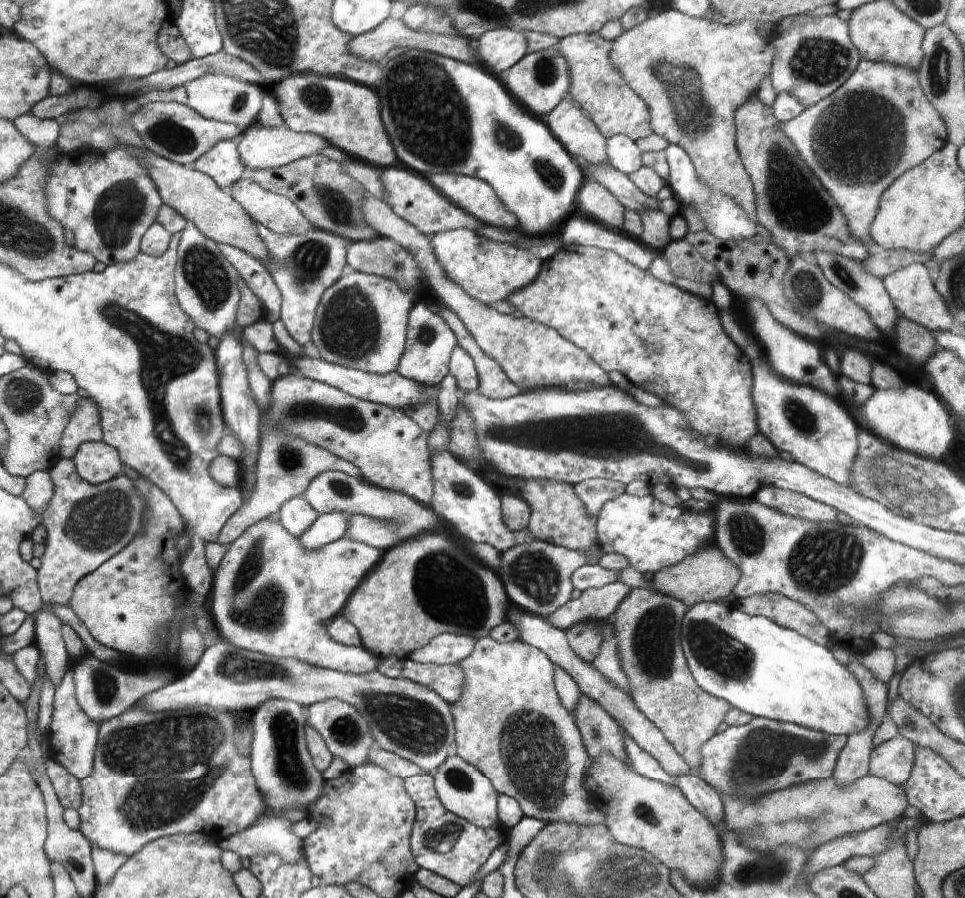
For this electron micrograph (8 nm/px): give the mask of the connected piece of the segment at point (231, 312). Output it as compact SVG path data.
M187 221L187 227L182 232L177 248L175 295L180 310L190 316L190 320L194 322L195 328L202 328L209 336L220 339L222 334L226 334L226 330L232 330L236 326L236 312L238 300L240 300L239 288L238 284L236 284L238 275L239 272L236 271L234 265L224 258L224 254L220 252L218 243L210 238L206 238L193 222Z

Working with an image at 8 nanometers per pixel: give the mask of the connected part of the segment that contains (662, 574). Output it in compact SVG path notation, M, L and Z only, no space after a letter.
M712 542L700 548L694 556L688 556L682 562L678 562L676 566L668 566L658 571L651 579L652 586L649 588L662 594L668 594L676 600L682 600L682 604L686 604L689 608L696 603L714 602L714 600L726 598L738 584L740 574L742 570L738 570L738 566L730 562L722 550Z

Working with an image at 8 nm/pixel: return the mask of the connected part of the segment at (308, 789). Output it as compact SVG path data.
M286 699L267 700L252 712L252 744L247 765L251 767L266 808L249 828L220 838L218 843L222 851L235 852L248 860L254 856L276 854L286 864L296 864L302 860L307 862L306 842L294 834L296 822L286 818L286 810L296 810L301 817L307 816L310 808L322 796L322 788L326 782L308 752L306 720L306 708Z

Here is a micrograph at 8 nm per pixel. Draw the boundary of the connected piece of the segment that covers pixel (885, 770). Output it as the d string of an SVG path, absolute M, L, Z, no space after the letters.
M897 734L872 749L868 775L886 779L892 784L903 787L906 780L910 778L916 748L918 746L913 742Z

